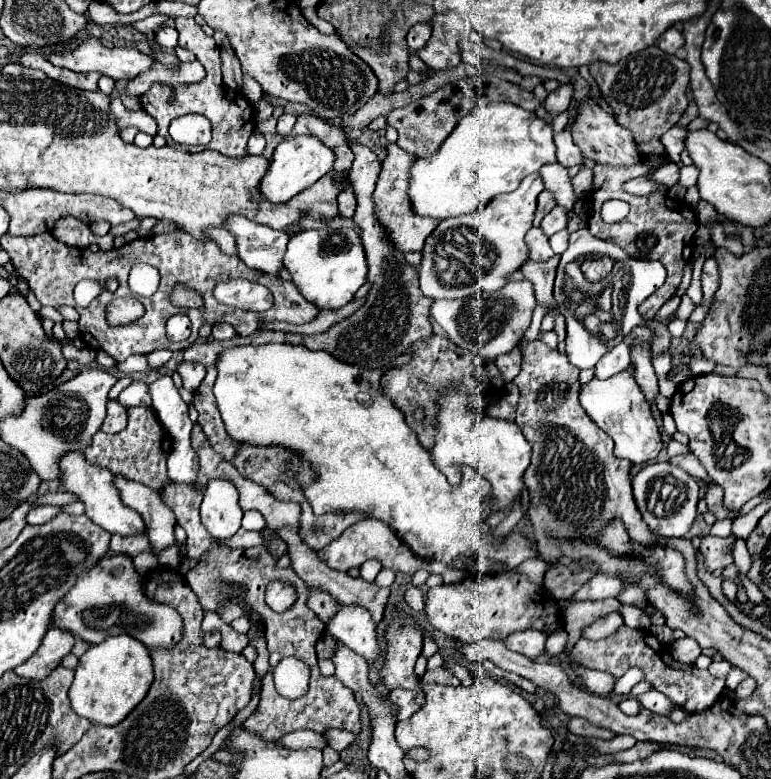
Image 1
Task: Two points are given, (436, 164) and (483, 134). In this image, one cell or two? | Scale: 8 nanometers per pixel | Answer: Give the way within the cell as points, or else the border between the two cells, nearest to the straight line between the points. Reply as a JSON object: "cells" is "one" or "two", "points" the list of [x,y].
{"cells":"one","points":[[461,149]]}

